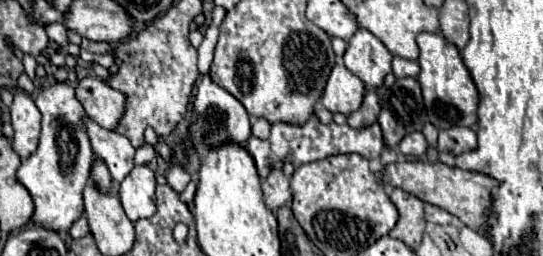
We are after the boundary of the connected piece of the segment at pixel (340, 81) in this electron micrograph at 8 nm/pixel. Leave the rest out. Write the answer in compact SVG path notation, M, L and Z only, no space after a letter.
M334 65L332 73L328 75L320 103L332 113L350 115L362 105L364 91L366 85L354 73L350 73L344 65Z

